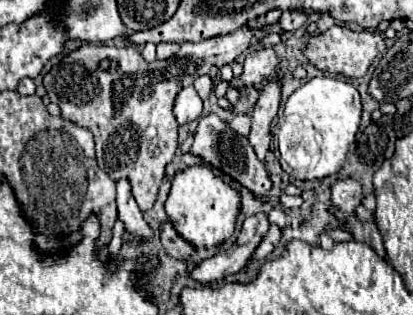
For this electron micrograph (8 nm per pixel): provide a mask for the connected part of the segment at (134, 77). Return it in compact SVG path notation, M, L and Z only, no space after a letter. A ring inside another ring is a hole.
M241 26L225 36L183 42L175 58L155 60L151 64L143 60L135 46L81 44L43 76L43 86L51 102L61 108L65 120L91 130L97 166L113 182L121 178L127 180L133 200L139 210L145 212L155 204L165 166L173 160L177 150L177 126L171 114L175 94L191 86L195 78L209 74L213 66L221 68L223 64L231 64L267 34L265 26Z

